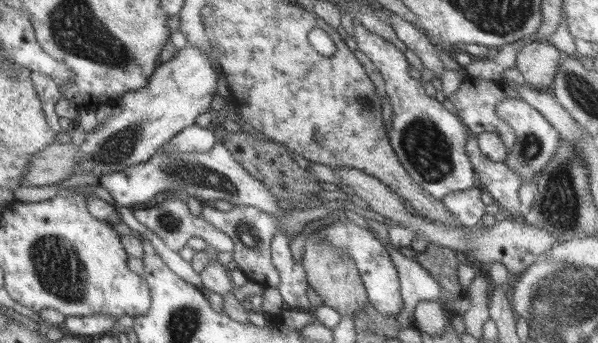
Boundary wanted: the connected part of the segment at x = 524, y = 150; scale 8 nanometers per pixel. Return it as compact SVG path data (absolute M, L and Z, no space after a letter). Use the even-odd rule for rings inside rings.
M506 97L496 103L496 114L505 123L508 123L516 134L516 140L506 160L502 163L507 164L524 181L533 173L543 171L544 167L551 161L556 150L560 147L561 138L558 130L550 124L550 121L530 102L523 101L521 98Z

